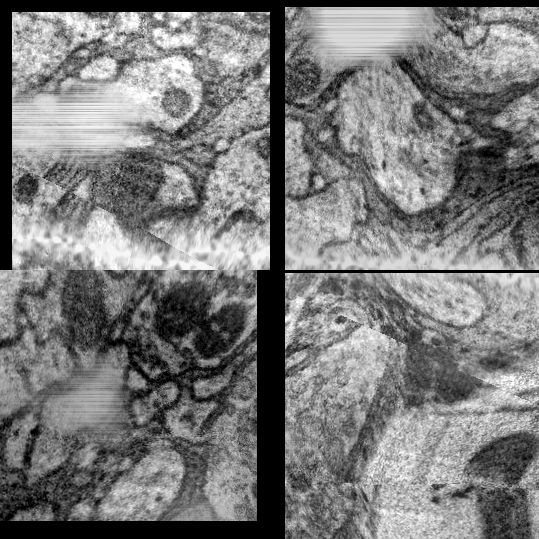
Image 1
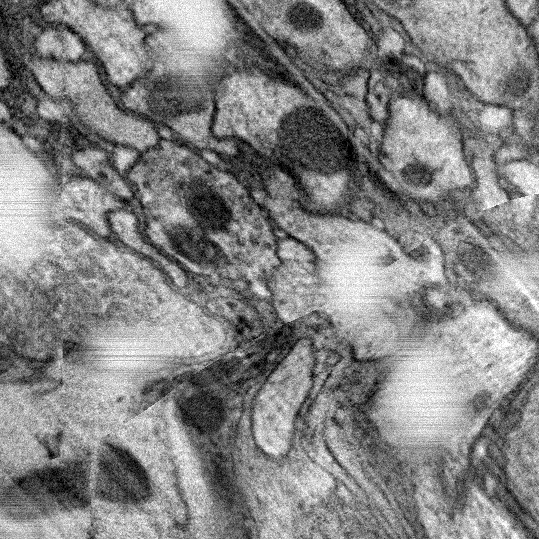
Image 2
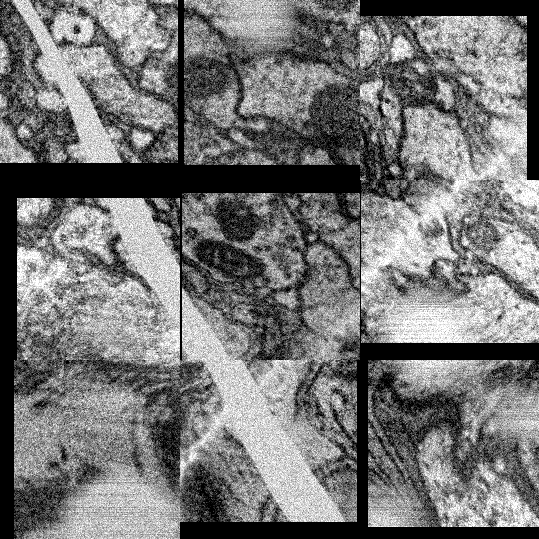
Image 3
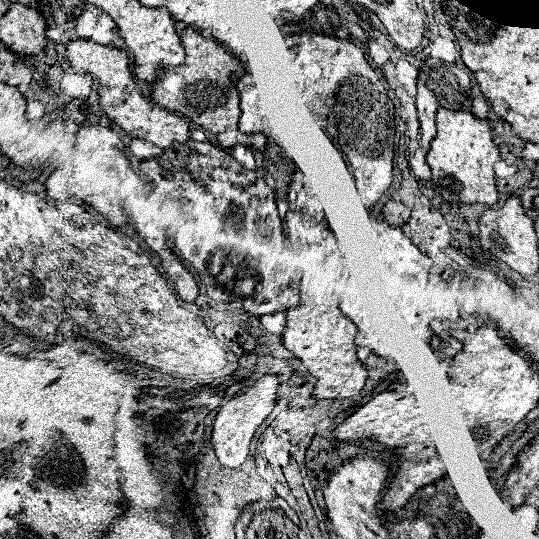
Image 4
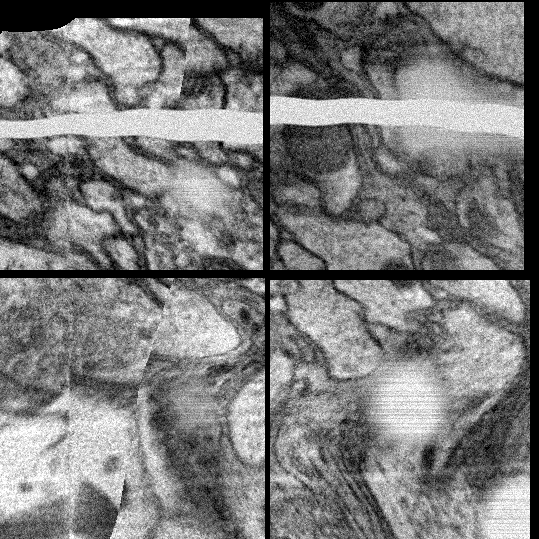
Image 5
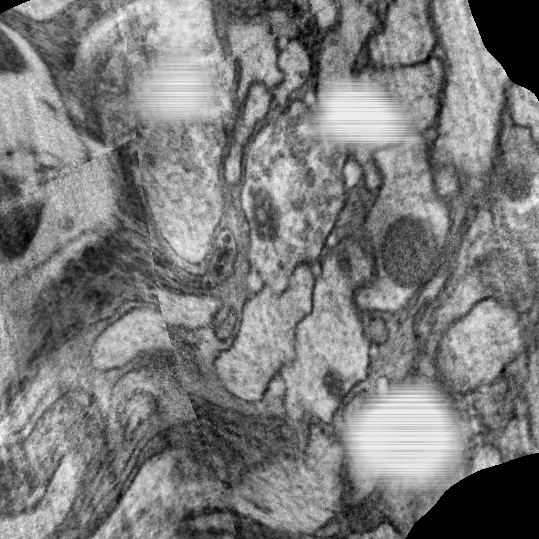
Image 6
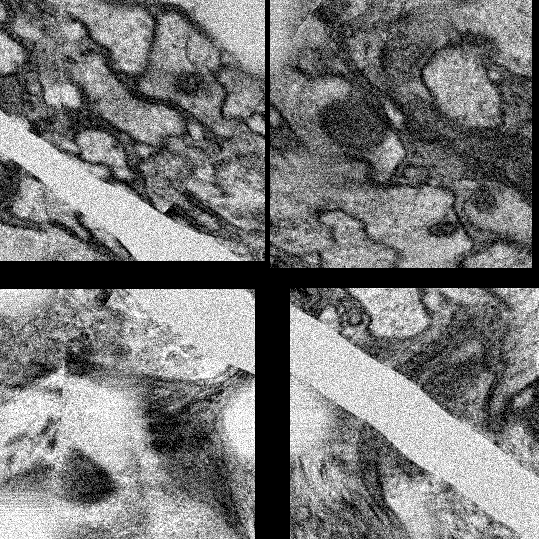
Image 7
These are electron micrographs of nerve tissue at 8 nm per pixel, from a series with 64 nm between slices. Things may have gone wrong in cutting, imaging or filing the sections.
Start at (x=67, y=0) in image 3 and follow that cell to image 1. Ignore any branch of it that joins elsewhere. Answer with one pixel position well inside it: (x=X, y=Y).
(x=9, y=378)

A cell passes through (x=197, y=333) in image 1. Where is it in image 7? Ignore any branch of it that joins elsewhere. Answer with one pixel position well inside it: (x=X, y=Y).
(x=249, y=182)

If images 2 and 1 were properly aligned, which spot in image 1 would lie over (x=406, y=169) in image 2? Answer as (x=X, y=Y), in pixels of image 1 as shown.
(x=167, y=108)

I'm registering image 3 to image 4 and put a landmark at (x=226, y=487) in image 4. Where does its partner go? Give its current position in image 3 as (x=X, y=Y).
(x=240, y=468)

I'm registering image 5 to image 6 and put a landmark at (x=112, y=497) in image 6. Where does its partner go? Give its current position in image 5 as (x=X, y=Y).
(x=376, y=520)

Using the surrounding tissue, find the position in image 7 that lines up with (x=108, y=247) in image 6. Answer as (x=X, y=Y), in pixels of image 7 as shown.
(x=155, y=413)

